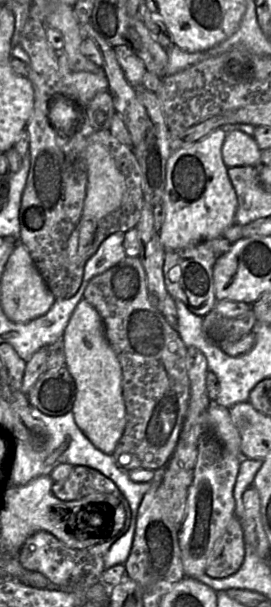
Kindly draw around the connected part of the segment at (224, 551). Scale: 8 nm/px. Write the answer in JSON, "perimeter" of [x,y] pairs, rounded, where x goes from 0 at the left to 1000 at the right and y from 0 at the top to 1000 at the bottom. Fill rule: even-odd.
{"perimeter":[[[863,850],[827,880],[797,891],[764,924],[756,944],[782,952],[841,951],[889,934],[904,895],[889,862]]]}

